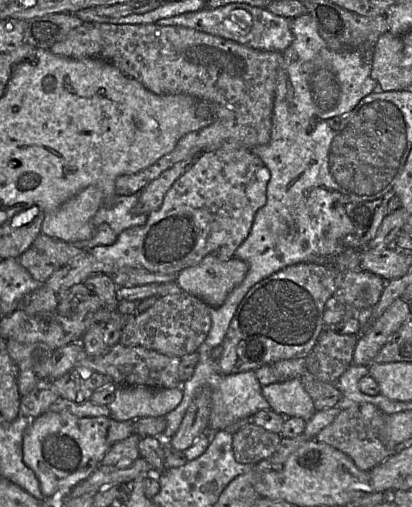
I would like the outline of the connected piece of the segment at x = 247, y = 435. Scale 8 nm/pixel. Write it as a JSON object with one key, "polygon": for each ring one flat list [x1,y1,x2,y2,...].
{"polygon":[[249,423,233,434,232,448,237,462,255,465,269,458,279,447,281,435]]}

